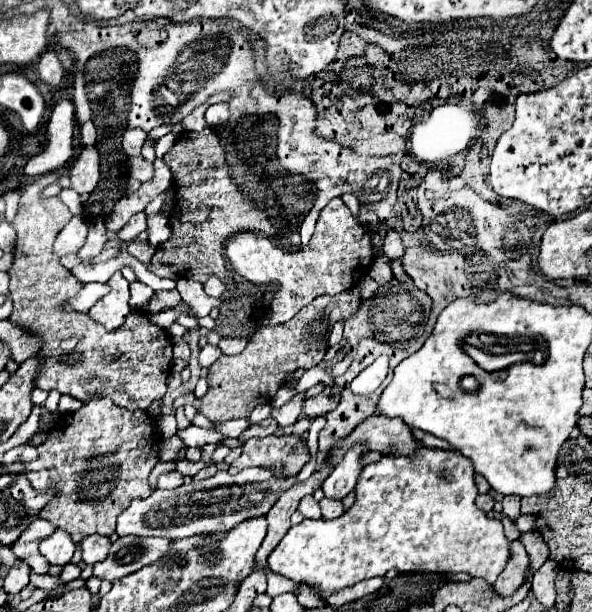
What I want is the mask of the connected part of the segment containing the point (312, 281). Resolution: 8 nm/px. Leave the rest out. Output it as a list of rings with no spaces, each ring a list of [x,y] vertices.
[[[337,197],[321,211],[317,229],[311,241],[295,253],[281,251],[267,237],[257,237],[255,231],[239,231],[225,243],[225,255],[235,273],[251,283],[277,281],[281,287],[273,297],[271,311],[263,325],[279,325],[297,315],[307,303],[319,295],[337,295],[359,283],[367,275],[373,261],[371,233],[351,215],[347,205]]]

